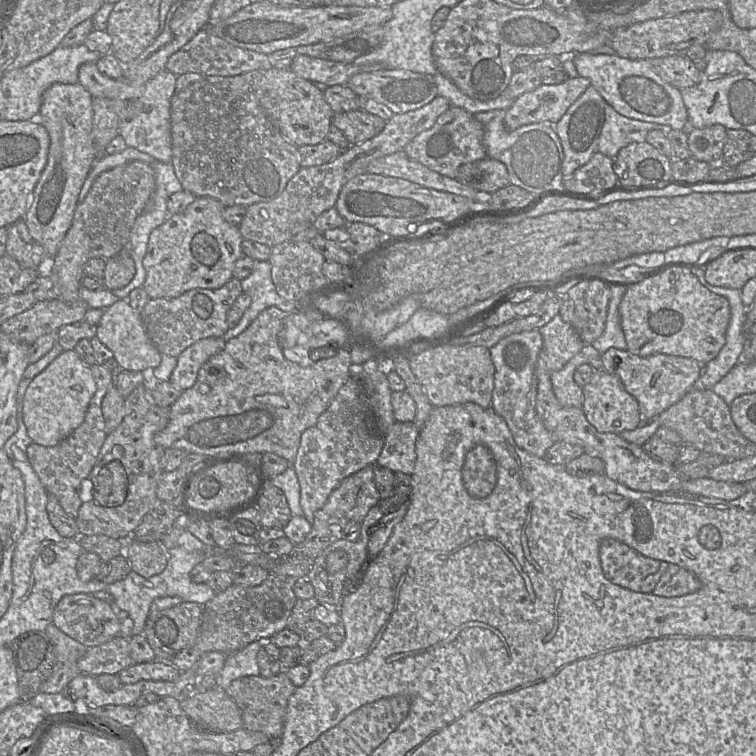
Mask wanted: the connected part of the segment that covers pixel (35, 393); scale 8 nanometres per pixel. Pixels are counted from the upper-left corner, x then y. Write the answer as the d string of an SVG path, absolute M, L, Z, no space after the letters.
M65 350L30 383L23 400L23 419L34 443L51 447L59 444L77 429L85 419L89 403L97 390L91 366L85 364L75 350Z

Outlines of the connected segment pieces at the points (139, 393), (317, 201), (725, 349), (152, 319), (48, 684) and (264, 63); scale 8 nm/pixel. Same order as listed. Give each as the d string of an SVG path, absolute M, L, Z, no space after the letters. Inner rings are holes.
M145 380L125 398L124 405L124 418L112 433L107 434L90 476L95 476L109 462L120 461L129 479L127 497L116 507L102 507L94 499L83 502L75 518L80 536L105 535L126 543L132 539L143 517L160 502L157 497L157 485L164 472L160 460L165 448L155 442L154 435L167 425L169 409L160 409L155 404L152 385Z
M437 95L419 109L394 114L386 121L384 129L378 135L362 143L350 145L333 160L316 166L301 167L279 196L245 207L244 218L238 225L242 237L269 247L291 240L300 231L313 226L320 214L335 206L340 190L347 181L367 173L367 167L373 160L402 151L414 137L430 129L437 118L450 107L447 98Z
M703 265L693 266L693 272L702 285L710 291L725 297L729 301L731 309L725 344L715 358L703 364L702 373L692 388L711 390L742 359L745 344L744 327L748 308L745 307L742 301L741 290L714 286L708 283L705 279L705 268Z
M232 277L217 289L193 288L174 298L149 299L140 316L151 342L158 351L177 357L200 339L222 337L229 328L227 313L242 292L241 281Z
M54 623L45 628L45 632L54 647L55 667L52 675L40 686L40 692L59 693L80 671L79 659L87 647L65 634Z
M208 27L201 29L189 42L172 54L166 69L176 76L184 73L199 73L212 76L236 76L252 70L268 70L274 64L268 55L233 46L215 35Z

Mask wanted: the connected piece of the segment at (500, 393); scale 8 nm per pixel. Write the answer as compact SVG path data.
M538 329L511 334L489 349L494 365L494 388L491 409L507 423L516 445L543 458L555 440L536 411L537 386L534 368L543 345Z

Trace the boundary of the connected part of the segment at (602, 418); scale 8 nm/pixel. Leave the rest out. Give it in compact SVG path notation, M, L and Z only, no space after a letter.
M595 369L589 383L583 387L582 408L589 423L599 432L620 434L634 430L642 417L637 400L625 389L620 378L603 369Z

